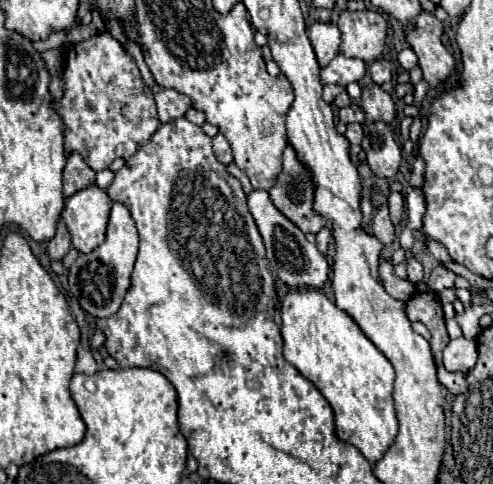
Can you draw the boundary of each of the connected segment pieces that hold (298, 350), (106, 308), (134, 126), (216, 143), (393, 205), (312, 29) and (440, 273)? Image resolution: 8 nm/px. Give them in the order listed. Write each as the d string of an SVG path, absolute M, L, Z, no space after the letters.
M290 288L282 300L280 312L286 362L310 380L328 400L334 410L338 438L356 446L366 460L380 460L398 428L392 402L392 364L368 340L360 326L322 290Z
M114 202L108 220L106 240L90 254L80 254L68 270L70 294L78 300L80 308L86 314L94 318L110 318L120 310L124 294L130 286L130 274L136 262L136 254L138 254L138 232L134 220L132 216L128 216L124 204Z
M108 30L80 44L74 44L68 50L62 82L64 94L60 100L52 100L52 108L64 124L64 152L66 154L78 152L94 172L108 168L114 158L128 160L138 150L138 146L144 144L152 136L152 132L156 132L160 124L156 116L154 96L152 92L148 92L148 88L144 88L134 56Z
M216 134L214 138L212 138L212 148L214 148L214 154L216 154L216 158L222 162L222 164L230 164L232 162L232 150L230 150L230 144L228 144L228 140L224 138L224 134Z
M390 192L388 194L388 208L390 208L390 218L396 226L402 220L402 212L404 212L404 198L402 198L400 192Z
M312 22L308 26L308 38L312 42L312 48L316 52L316 58L320 66L328 64L332 56L336 56L340 46L340 28L334 22Z
M440 264L432 270L428 284L434 288L434 292L442 292L444 288L454 288L454 280L456 280L456 274L444 270L444 266Z

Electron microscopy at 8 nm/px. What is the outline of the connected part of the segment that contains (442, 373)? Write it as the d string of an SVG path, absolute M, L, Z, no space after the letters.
M443 364L437 366L437 377L452 394L460 394L466 388L466 380L462 372L446 372Z

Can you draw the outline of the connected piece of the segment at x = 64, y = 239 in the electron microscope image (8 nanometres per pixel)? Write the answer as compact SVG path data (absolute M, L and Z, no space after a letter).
M60 220L56 236L48 242L48 256L50 256L50 260L62 260L68 254L68 250L70 250L70 234Z

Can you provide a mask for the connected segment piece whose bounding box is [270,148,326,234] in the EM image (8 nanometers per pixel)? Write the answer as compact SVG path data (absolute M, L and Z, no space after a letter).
M292 148L284 150L282 172L270 190L270 198L274 206L304 234L316 234L326 226L324 218L312 212L312 180L308 180L308 172L300 168L300 162L296 160L296 152L292 152Z

